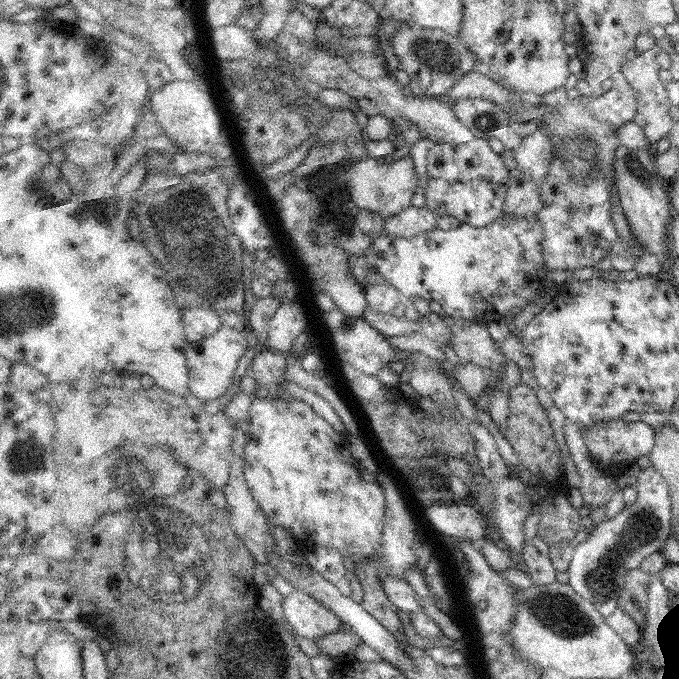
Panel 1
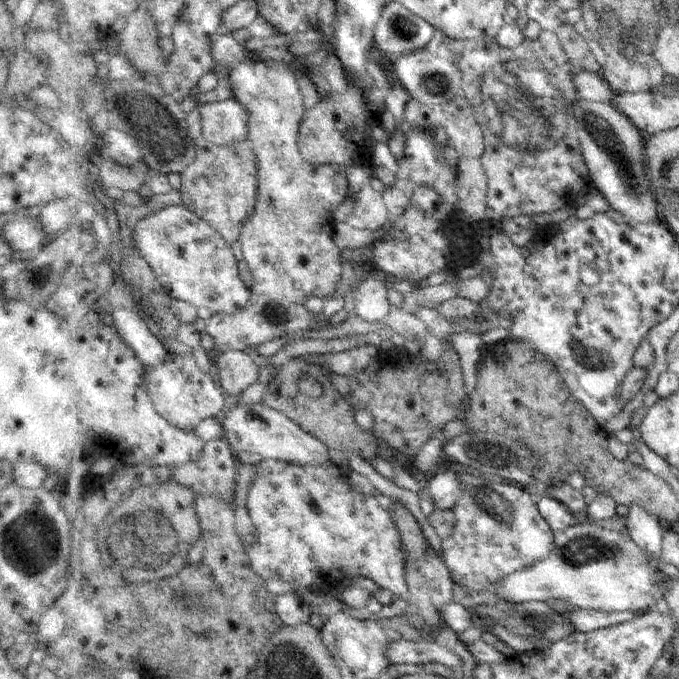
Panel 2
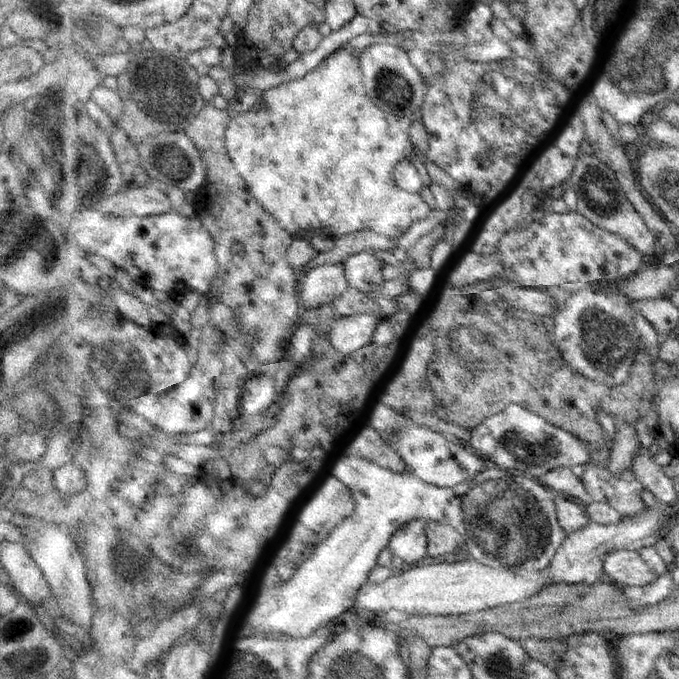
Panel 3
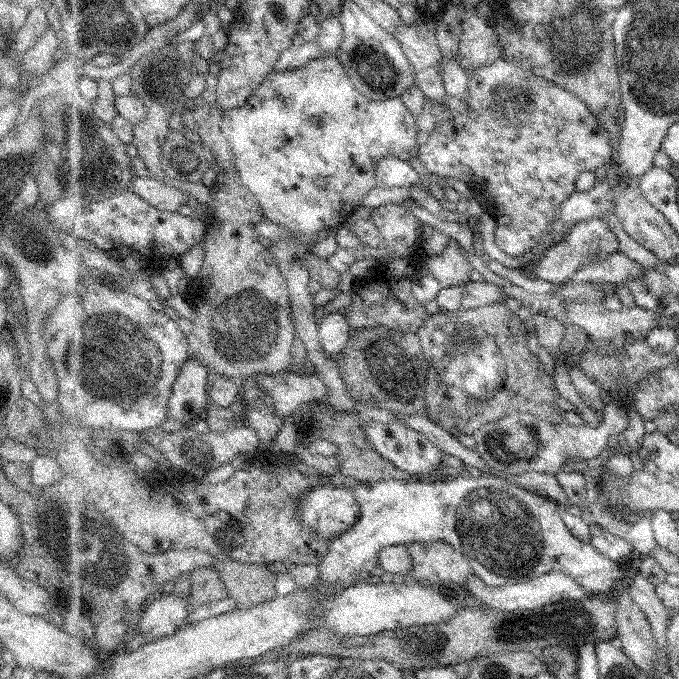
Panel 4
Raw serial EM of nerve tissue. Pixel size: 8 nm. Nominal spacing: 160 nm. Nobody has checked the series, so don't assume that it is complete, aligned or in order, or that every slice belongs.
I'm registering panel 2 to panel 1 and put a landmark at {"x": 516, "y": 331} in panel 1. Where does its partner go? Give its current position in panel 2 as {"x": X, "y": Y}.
{"x": 507, "y": 288}

